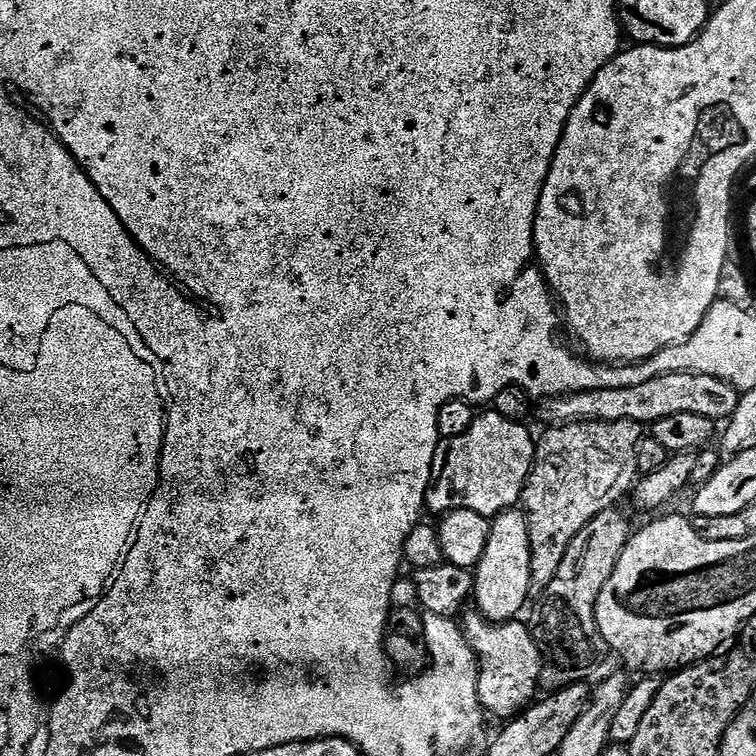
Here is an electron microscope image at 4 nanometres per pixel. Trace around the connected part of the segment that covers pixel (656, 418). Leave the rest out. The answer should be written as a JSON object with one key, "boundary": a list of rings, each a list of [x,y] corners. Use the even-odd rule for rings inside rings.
{"boundary":[[[675,372],[650,378],[650,382],[641,382],[639,386],[621,388],[599,388],[593,392],[571,392],[568,396],[548,398],[543,401],[544,409],[540,416],[545,425],[575,424],[577,422],[603,422],[605,425],[620,424],[632,420],[641,426],[657,424],[662,418],[674,414],[702,414],[717,422],[727,421],[738,406],[741,393],[725,380],[710,378],[697,372]]]}

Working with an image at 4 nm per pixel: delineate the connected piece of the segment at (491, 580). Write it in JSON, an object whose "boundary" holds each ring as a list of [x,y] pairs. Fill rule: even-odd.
{"boundary":[[[509,510],[491,517],[490,542],[486,542],[486,554],[482,554],[474,569],[476,590],[474,598],[478,602],[481,615],[493,622],[517,619],[520,611],[528,604],[528,596],[533,595],[530,578],[530,530],[528,518],[523,511]]]}

